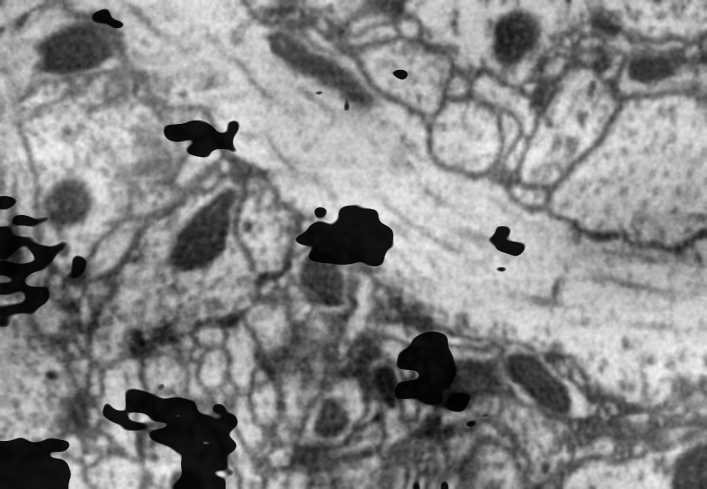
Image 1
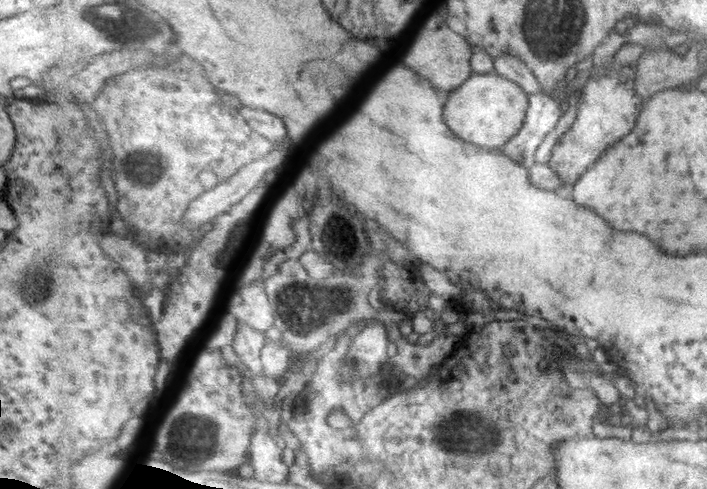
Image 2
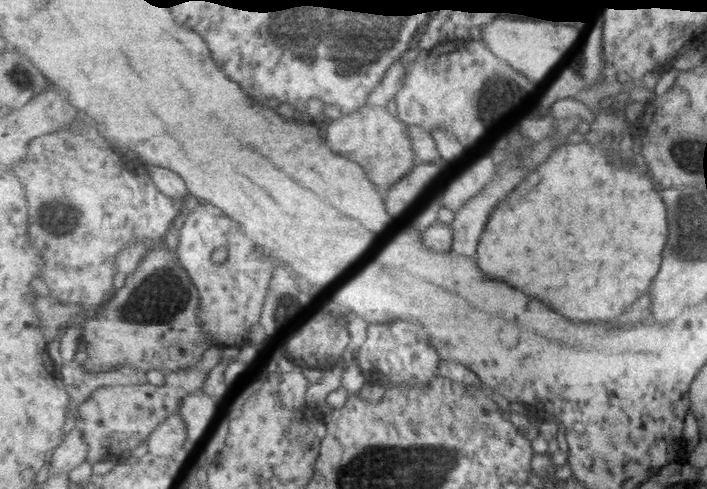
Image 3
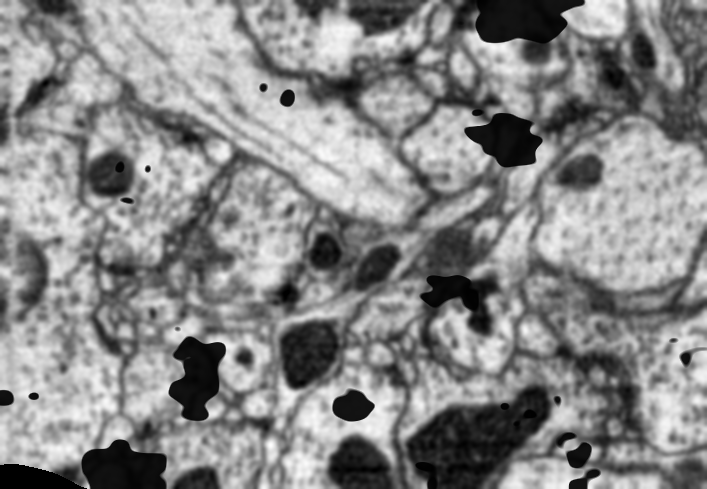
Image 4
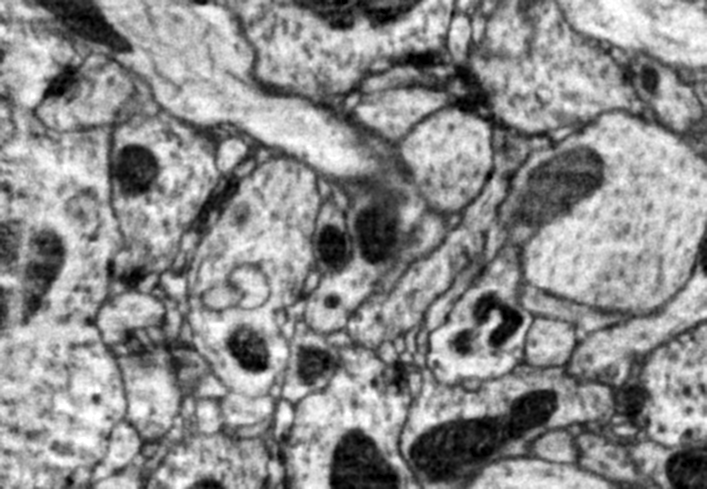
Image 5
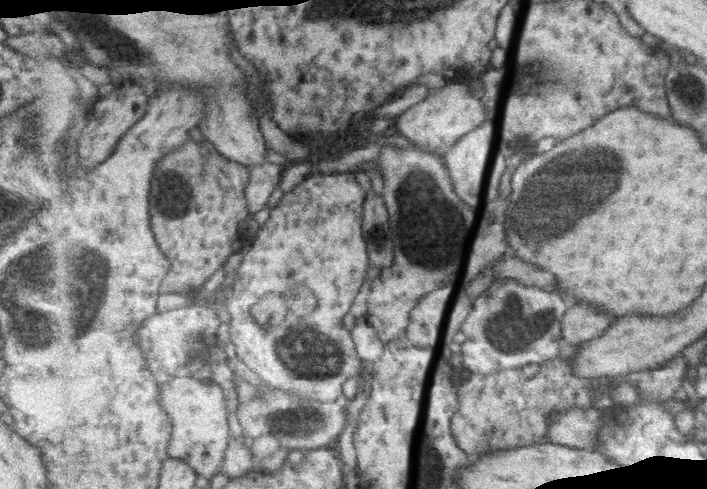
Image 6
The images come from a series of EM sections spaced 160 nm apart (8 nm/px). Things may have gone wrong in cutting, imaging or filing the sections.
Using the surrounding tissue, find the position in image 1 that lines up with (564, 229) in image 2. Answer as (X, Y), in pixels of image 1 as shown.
(534, 249)

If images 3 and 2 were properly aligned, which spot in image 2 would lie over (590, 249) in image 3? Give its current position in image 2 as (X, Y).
(682, 197)

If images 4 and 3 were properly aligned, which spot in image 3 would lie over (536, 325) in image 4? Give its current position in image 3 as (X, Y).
(472, 360)

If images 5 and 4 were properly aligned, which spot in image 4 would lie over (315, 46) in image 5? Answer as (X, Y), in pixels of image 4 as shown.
(309, 45)

